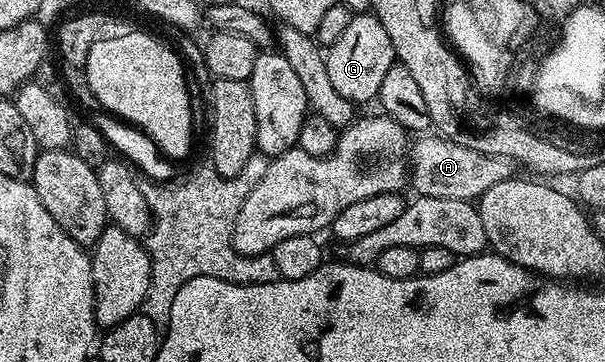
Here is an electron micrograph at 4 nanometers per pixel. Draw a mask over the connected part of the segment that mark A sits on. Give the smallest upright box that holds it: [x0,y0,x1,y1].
[410,135,514,202]

